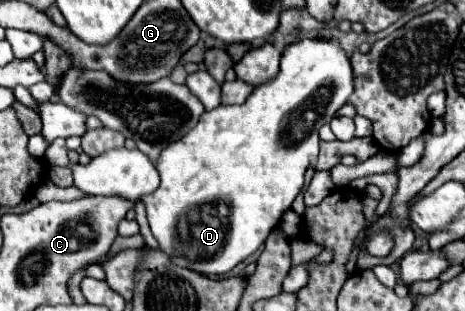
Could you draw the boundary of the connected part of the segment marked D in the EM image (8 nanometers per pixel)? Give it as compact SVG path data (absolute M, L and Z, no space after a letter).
M302 38L298 42L292 42L284 48L282 58L280 58L280 72L274 80L254 88L254 92L246 98L244 104L238 106L218 106L210 112L204 112L200 122L178 142L172 142L170 146L166 146L160 154L158 160L158 172L160 172L160 186L158 190L154 190L152 194L142 196L142 202L146 204L146 214L148 214L148 222L150 222L150 230L154 234L154 238L158 240L162 252L166 252L178 266L202 272L202 274L226 274L228 270L232 270L236 264L240 264L242 260L246 260L248 256L252 256L260 244L264 244L264 240L268 238L270 230L278 226L278 220L282 218L282 212L286 212L294 198L300 194L302 186L304 186L304 172L306 168L316 160L318 156L318 144L320 144L320 136L318 130L328 124L336 112L348 102L350 94L354 90L354 74L352 74L352 66L350 66L350 56L346 54L346 50L340 46L338 40L334 38Z

